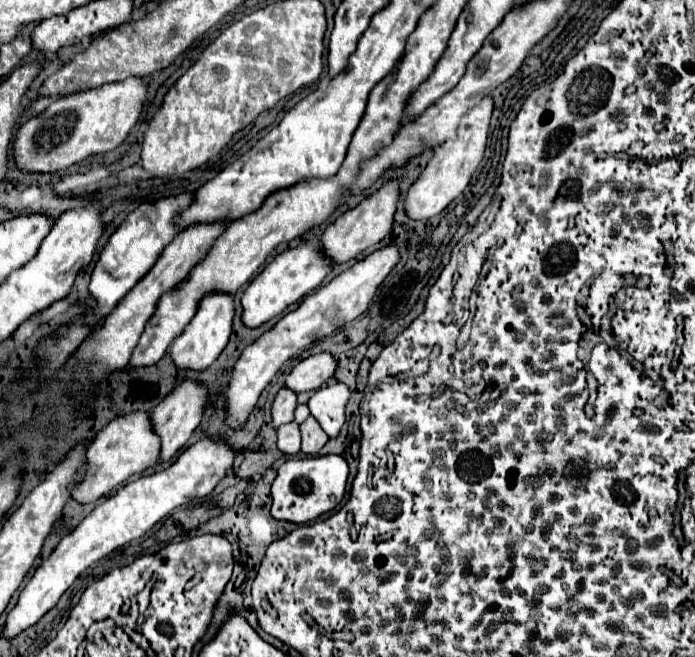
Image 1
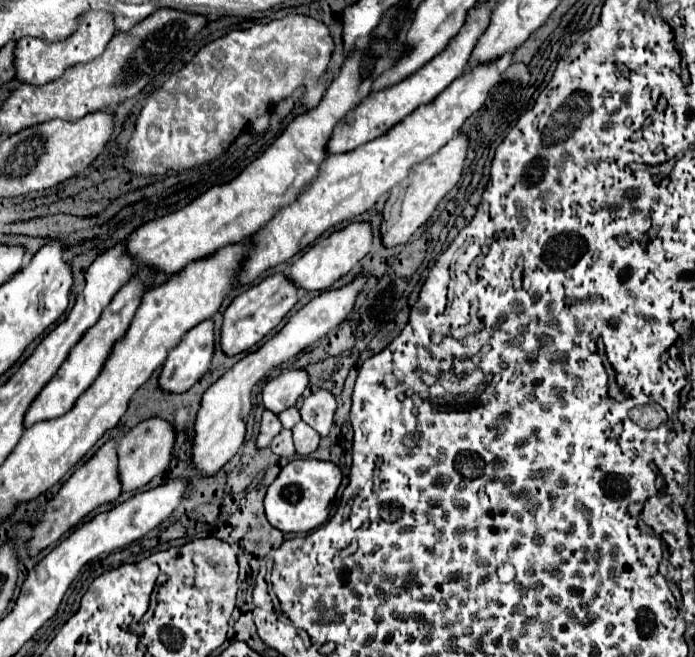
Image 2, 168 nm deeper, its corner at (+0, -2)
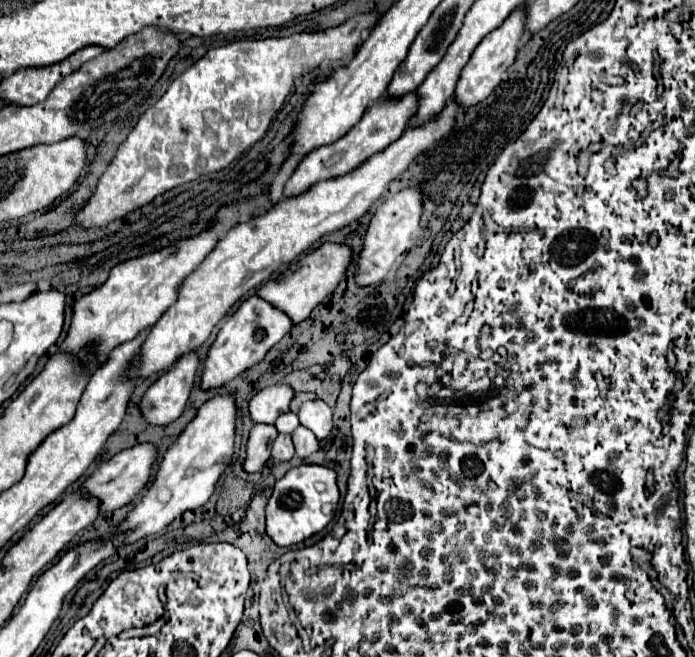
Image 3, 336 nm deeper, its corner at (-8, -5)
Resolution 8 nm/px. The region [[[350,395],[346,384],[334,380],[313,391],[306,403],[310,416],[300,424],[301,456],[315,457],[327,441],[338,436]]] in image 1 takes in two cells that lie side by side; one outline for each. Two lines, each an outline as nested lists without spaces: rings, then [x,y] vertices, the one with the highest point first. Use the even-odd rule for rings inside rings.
[[[334,380],[329,381],[309,398],[307,406],[309,413],[329,436],[329,439],[338,436],[346,420],[345,409],[351,391],[346,384]]]
[[[311,415],[300,424],[300,435],[301,456],[315,457],[321,448],[325,446],[325,443],[330,440],[329,436],[321,429],[319,422]]]

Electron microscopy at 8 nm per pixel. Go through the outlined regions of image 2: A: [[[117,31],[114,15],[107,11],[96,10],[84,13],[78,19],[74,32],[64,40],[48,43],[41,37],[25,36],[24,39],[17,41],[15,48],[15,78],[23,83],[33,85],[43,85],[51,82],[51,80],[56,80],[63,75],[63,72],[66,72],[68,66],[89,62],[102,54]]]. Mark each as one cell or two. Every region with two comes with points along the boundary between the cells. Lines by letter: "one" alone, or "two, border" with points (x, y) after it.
A: one

